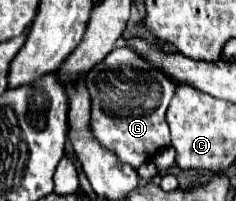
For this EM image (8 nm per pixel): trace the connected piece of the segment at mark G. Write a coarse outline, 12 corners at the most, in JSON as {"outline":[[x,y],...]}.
{"outline":[[130,47],[86,75],[92,131],[138,167],[176,85]]}

